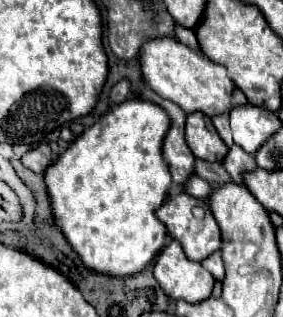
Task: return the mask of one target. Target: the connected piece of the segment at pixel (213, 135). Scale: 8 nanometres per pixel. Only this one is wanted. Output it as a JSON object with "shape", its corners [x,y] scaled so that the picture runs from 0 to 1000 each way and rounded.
{"shape":[[[675,356],[661,363],[661,407],[654,407],[661,457],[696,502],[739,514],[788,514],[809,464],[781,445],[774,420],[753,401],[753,382],[724,356]]]}

